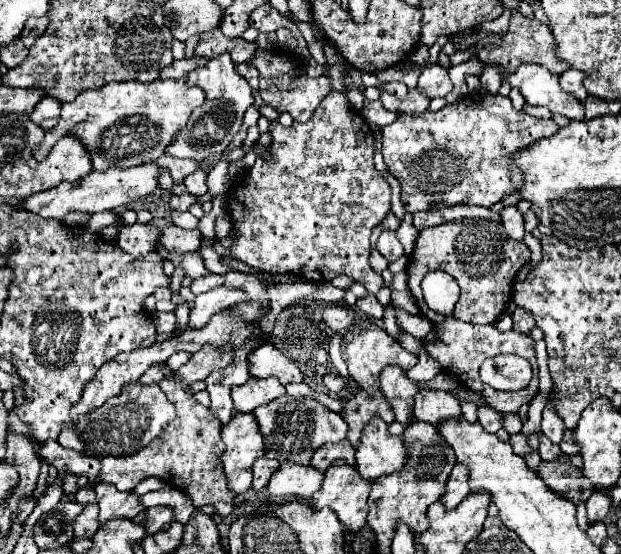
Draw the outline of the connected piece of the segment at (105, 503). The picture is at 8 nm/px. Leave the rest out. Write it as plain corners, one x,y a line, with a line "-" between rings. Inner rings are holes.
96,483
94,487
98,495
98,507
100,507
100,525
104,525
108,519
114,517
136,517
144,511
144,505
140,503
140,497
132,491
118,491
114,485
108,483

